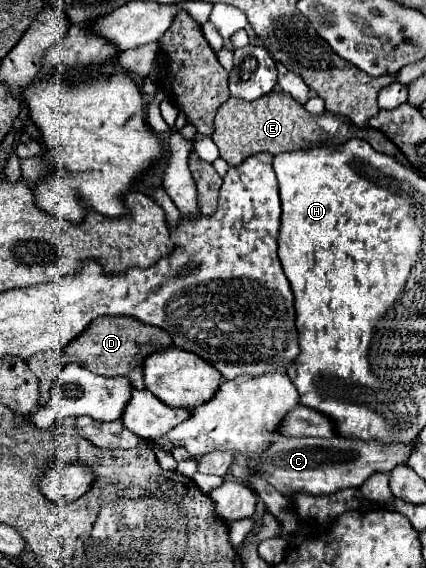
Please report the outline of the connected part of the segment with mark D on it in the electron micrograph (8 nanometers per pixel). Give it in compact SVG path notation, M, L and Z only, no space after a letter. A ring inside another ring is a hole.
M100 317L94 319L90 323L90 327L78 335L68 347L66 351L58 357L58 353L54 351L44 351L38 353L34 357L30 357L26 361L28 369L40 379L40 399L38 399L38 407L46 405L48 401L48 391L46 391L46 377L50 373L56 373L56 363L60 363L64 367L64 363L68 363L70 359L74 359L76 363L88 367L90 371L104 375L104 377L128 377L130 385L134 389L144 389L144 375L142 375L142 367L144 367L144 359L150 357L152 353L166 349L172 345L172 337L158 327L146 325L138 319L132 317Z

